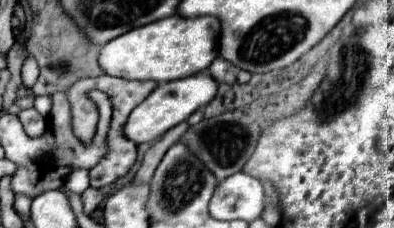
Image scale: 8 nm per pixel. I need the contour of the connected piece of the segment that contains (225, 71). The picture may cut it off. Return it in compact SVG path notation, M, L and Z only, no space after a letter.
M215 58L213 64L207 70L217 82L225 82L225 84L235 84L237 82L237 68L223 58Z

